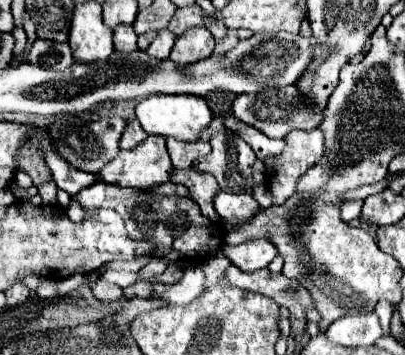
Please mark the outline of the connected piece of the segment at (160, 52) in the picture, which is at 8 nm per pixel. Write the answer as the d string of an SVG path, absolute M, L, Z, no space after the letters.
M163 28L163 30L159 30L157 38L155 38L155 40L151 42L151 46L147 48L147 54L153 56L153 58L159 58L159 60L169 58L169 52L171 52L173 44L175 44L173 32L171 32L169 28Z

